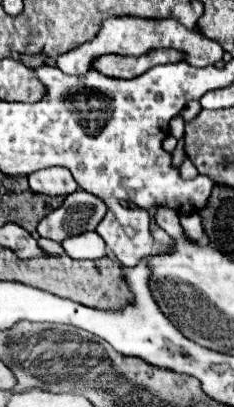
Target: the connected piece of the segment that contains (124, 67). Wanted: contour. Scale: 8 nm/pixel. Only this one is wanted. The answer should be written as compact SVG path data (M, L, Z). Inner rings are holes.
M161 49L161 51L151 51L141 57L119 57L119 55L103 55L93 59L91 69L103 73L105 77L115 77L115 79L133 79L147 69L161 65L161 63L171 63L171 59L183 59L179 51L173 49Z

